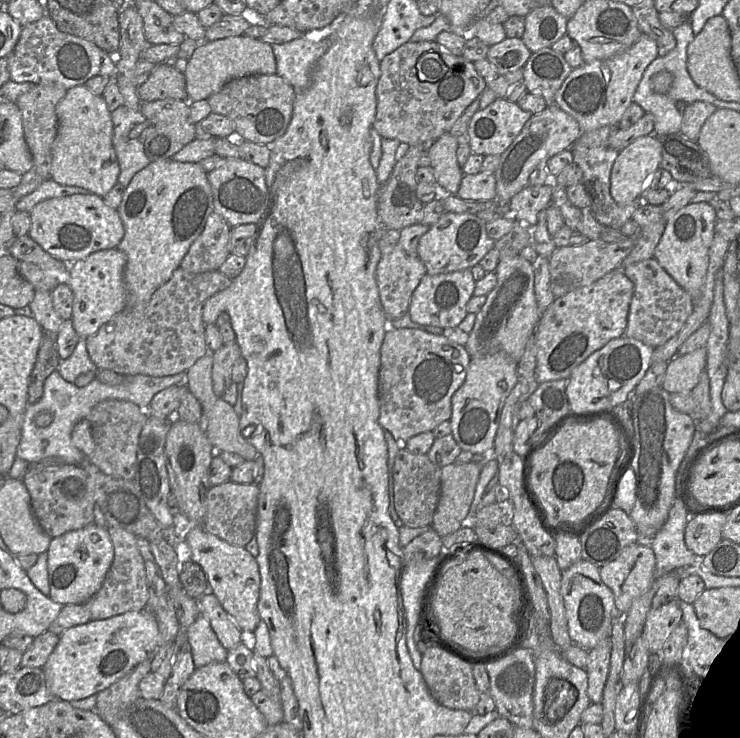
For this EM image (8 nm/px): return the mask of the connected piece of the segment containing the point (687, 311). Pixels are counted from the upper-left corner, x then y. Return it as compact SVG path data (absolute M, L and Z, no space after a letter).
M655 257L627 265L623 271L634 284L625 336L639 340L655 349L681 330L692 313L692 298Z

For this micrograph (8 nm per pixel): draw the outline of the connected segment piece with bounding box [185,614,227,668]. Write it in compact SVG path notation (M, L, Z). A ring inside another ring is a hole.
M200 614L195 621L185 628L196 668L211 662L225 662L227 650L220 643L209 620Z

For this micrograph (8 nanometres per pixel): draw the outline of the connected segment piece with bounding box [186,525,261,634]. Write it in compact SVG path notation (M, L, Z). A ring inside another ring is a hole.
M203 525L191 528L186 540L191 549L191 559L202 567L211 592L240 630L252 634L261 620L257 609L261 579L256 558L245 547L228 543L208 532Z

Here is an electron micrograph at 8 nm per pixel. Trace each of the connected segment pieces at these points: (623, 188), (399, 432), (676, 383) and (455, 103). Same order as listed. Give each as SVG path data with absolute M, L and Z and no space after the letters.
M655 134L642 136L618 153L611 170L610 193L619 205L641 200L643 191L657 170L661 169L661 146Z
M387 328L380 347L378 373L379 424L401 442L423 433L432 432L440 423L450 420L453 394L465 381L470 355L465 346L443 335L434 335L412 328Z
M706 347L683 356L675 356L667 364L662 388L670 394L690 393L699 382L706 366Z
M436 41L406 42L380 61L372 127L382 138L426 146L449 133L487 86L473 62L447 52Z

